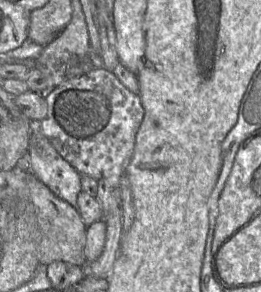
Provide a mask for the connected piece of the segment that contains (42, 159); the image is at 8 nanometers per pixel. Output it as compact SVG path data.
M31 121L25 165L57 197L78 209L77 197L82 190L81 174L58 154L41 132L39 123Z

